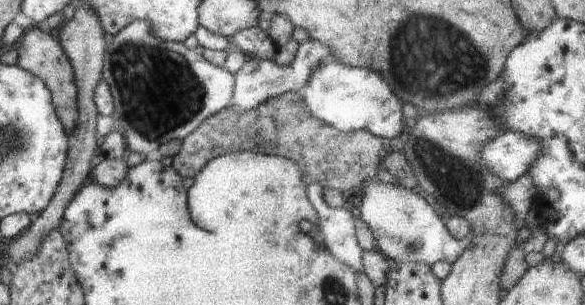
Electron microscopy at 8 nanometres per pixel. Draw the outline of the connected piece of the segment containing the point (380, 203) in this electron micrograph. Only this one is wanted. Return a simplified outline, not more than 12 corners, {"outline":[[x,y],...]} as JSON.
{"outline":[[368,182],[359,213],[400,263],[455,263],[457,241],[424,194]]}

